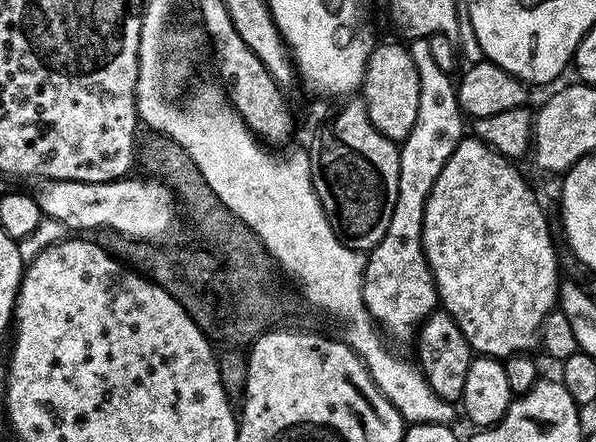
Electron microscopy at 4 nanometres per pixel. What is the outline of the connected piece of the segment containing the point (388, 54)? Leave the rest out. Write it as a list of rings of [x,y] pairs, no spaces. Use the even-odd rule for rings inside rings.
[[[376,43],[369,54],[361,85],[361,99],[367,105],[369,122],[373,122],[385,138],[401,142],[409,138],[409,130],[413,130],[413,122],[417,122],[417,101],[420,98],[421,78],[417,78],[417,66],[411,57],[410,47]]]

